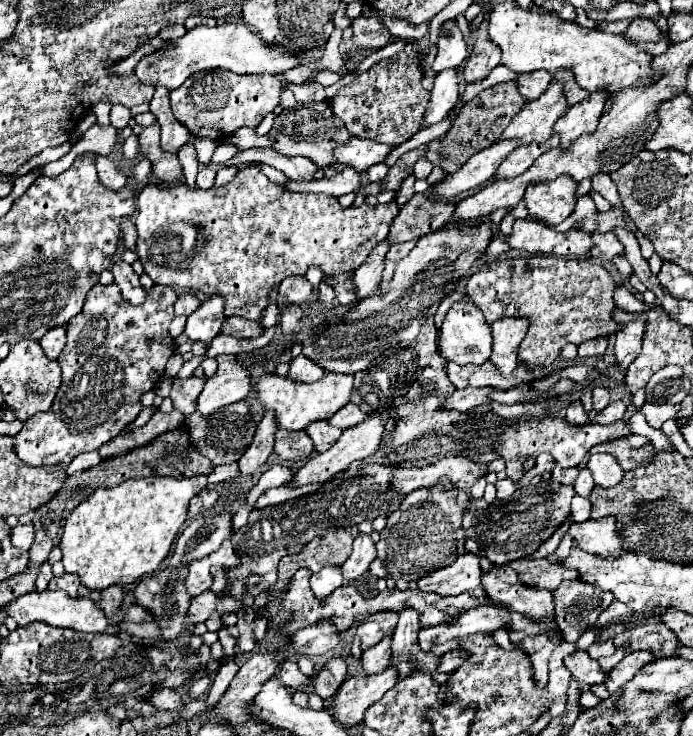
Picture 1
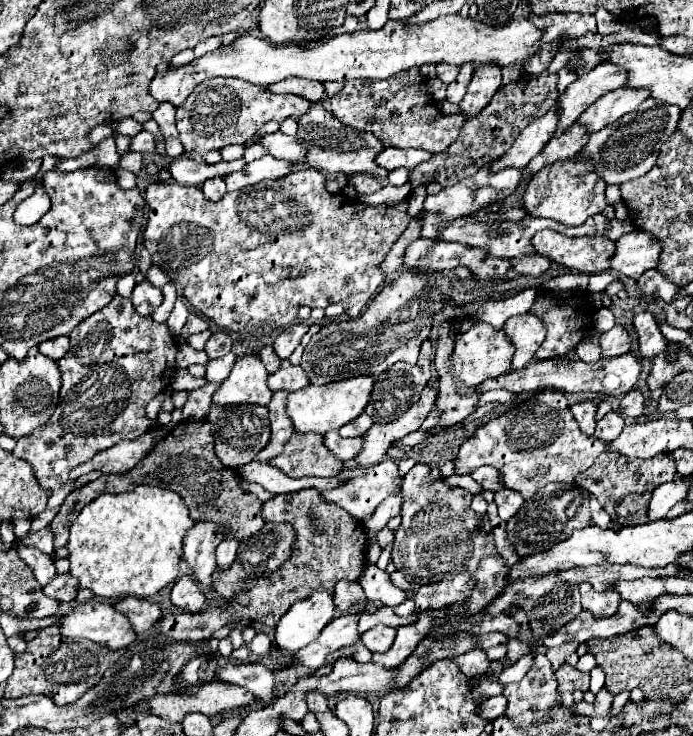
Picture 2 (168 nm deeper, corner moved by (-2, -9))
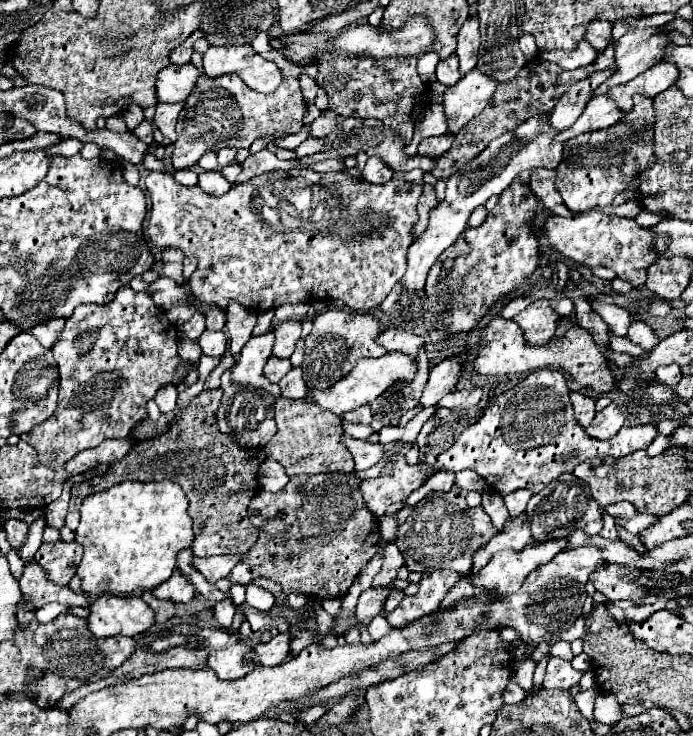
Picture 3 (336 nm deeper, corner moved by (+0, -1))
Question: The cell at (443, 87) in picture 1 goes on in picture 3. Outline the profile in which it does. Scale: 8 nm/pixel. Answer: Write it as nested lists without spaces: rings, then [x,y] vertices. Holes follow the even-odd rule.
[[[477,17],[469,19],[457,33],[457,51],[455,55],[459,57],[459,73],[461,77],[469,73],[477,65],[477,55],[479,55],[479,21]]]

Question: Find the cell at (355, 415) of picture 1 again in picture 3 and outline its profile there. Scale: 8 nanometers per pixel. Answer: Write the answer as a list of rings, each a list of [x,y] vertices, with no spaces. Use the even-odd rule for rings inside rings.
[[[369,405],[345,413],[343,419],[349,421],[349,423],[363,423],[363,425],[369,425],[369,423],[371,423],[371,411],[369,411]]]

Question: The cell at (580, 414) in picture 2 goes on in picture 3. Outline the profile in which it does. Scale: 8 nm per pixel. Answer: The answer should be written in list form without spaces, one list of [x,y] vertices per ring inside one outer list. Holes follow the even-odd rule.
[[[571,391],[571,403],[573,403],[573,409],[575,409],[575,419],[583,427],[589,427],[589,423],[595,417],[595,397],[583,395],[579,391]]]

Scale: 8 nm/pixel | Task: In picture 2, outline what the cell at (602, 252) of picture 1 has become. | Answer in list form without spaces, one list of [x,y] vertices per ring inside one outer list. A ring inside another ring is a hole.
[[[633,231],[615,241],[617,251],[611,257],[611,269],[621,277],[639,279],[643,271],[655,269],[661,257],[661,245],[651,233]]]

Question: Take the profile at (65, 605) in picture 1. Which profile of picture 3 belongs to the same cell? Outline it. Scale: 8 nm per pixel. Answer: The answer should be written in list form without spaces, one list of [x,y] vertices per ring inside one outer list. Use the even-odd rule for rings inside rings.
[[[101,595],[89,611],[87,625],[95,637],[133,637],[153,625],[153,609],[141,597]]]

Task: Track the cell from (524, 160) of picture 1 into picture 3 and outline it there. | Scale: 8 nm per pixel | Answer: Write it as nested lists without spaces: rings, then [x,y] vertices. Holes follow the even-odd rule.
[[[599,95],[593,97],[585,111],[581,113],[581,117],[565,131],[561,131],[553,143],[567,143],[569,139],[581,135],[581,133],[591,133],[591,131],[599,131],[599,129],[607,129],[613,123],[617,123],[621,117],[621,111],[617,109],[617,105],[613,105],[613,101],[609,101],[607,95]]]

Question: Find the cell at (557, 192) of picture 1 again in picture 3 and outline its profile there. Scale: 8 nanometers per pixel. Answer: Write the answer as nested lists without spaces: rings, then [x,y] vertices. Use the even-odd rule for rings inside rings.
[[[611,125],[601,131],[583,133],[565,143],[563,159],[555,169],[555,187],[573,215],[585,213],[597,205],[609,205],[613,197],[627,187],[633,173],[645,169],[653,159],[653,129],[649,129],[645,137],[637,139],[627,139],[627,131],[629,129],[625,129],[625,125]]]

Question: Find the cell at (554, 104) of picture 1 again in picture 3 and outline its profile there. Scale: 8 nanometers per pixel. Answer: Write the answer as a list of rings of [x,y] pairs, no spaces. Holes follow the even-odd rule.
[[[657,27],[635,29],[625,33],[619,41],[615,41],[615,61],[611,65],[615,73],[605,83],[601,83],[591,93],[591,97],[605,95],[613,85],[627,83],[645,69],[653,67],[657,63],[657,57],[661,57],[659,51],[665,45],[669,45],[667,35],[657,35]]]

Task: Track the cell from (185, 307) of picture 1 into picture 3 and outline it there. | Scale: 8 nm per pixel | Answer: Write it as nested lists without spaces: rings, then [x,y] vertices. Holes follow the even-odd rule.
[[[195,313],[189,321],[179,325],[179,333],[187,339],[199,339],[203,331],[205,331],[205,317],[201,313]]]

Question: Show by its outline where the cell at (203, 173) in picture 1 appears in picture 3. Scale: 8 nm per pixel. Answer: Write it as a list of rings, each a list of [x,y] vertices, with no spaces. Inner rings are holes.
[[[221,171],[199,173],[199,183],[197,185],[211,197],[221,197],[231,189],[231,183],[221,175]]]

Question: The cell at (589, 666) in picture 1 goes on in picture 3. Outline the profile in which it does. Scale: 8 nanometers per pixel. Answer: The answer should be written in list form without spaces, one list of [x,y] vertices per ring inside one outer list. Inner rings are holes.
[[[551,657],[549,663],[547,663],[547,673],[545,673],[543,687],[545,689],[569,689],[569,687],[579,683],[581,675],[583,673],[575,671],[569,661],[559,659],[559,657]]]

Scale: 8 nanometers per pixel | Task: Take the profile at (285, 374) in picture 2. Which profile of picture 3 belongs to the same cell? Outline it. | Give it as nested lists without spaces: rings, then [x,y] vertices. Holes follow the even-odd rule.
[[[271,355],[269,361],[267,361],[267,365],[265,365],[265,371],[263,373],[265,373],[265,377],[271,383],[279,383],[291,369],[293,369],[293,365],[291,365],[289,359],[279,359],[279,357]]]

